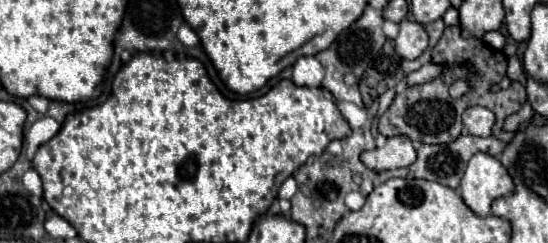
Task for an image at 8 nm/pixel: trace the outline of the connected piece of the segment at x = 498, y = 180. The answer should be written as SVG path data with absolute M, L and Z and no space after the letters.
M476 153L460 183L464 203L480 217L490 215L490 205L498 197L514 193L514 181L506 167L488 153Z

